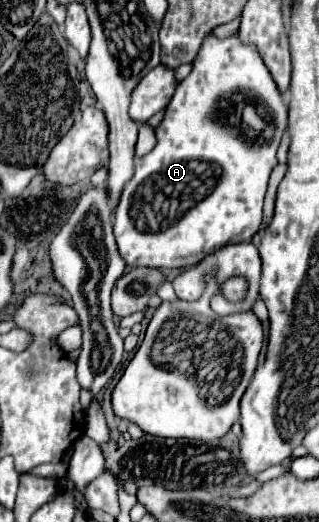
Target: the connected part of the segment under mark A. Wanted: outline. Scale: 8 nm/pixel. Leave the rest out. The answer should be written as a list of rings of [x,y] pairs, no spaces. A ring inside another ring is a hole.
[[[207,33],[203,45],[193,61],[189,77],[185,77],[165,111],[163,121],[155,129],[157,145],[151,153],[143,155],[135,163],[133,179],[121,191],[119,205],[115,209],[115,239],[121,251],[121,257],[129,267],[155,267],[155,269],[185,269],[197,265],[207,253],[223,245],[251,241],[261,227],[263,197],[271,171],[277,165],[277,149],[283,133],[287,131],[287,103],[283,101],[277,83],[269,75],[257,47],[241,43],[239,33],[219,39],[213,33]],[[243,93],[244,103],[255,101],[257,106],[267,107],[269,123],[275,127],[274,136],[264,142],[250,142],[243,139],[245,132],[240,126],[226,125],[220,118],[220,101],[228,100],[232,105],[233,95]]]

